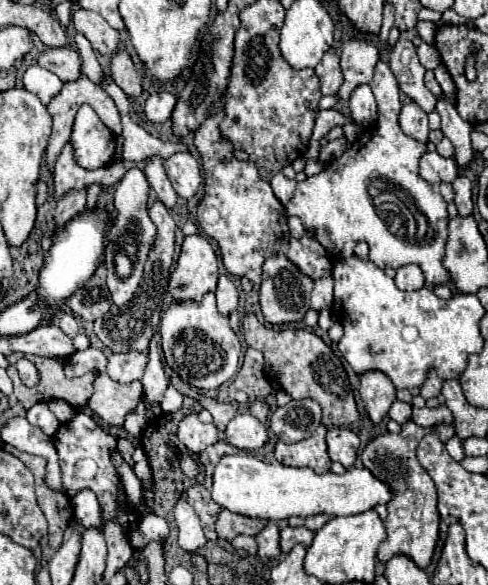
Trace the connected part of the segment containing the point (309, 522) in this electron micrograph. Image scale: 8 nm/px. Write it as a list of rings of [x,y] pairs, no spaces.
[[[311,515],[311,517],[289,517],[291,527],[307,527],[311,531],[319,531],[331,517],[329,515]]]

